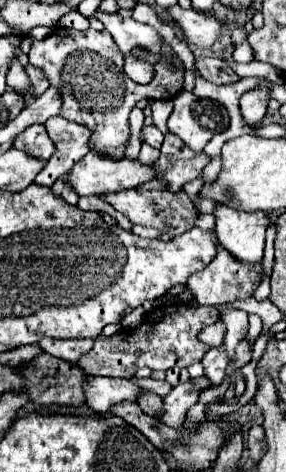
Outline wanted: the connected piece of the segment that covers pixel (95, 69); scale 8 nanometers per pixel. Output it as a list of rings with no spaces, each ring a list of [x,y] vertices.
[[[58,28],[58,30],[62,32],[54,32],[42,40],[32,42],[28,52],[30,64],[40,68],[48,78],[50,86],[54,86],[60,92],[62,96],[60,116],[84,124],[92,132],[90,150],[100,152],[100,156],[112,156],[112,160],[120,160],[120,156],[124,156],[126,152],[130,138],[130,126],[128,126],[130,110],[138,104],[138,100],[142,98],[154,100],[156,94],[164,94],[164,100],[172,100],[182,90],[184,66],[180,60],[176,60],[174,64],[178,64],[178,68],[172,68],[154,54],[134,50],[138,54],[146,54],[144,60],[154,64],[152,82],[142,86],[126,76],[124,54],[116,48],[108,32],[104,30],[98,32],[94,28],[82,32],[70,28]]]

